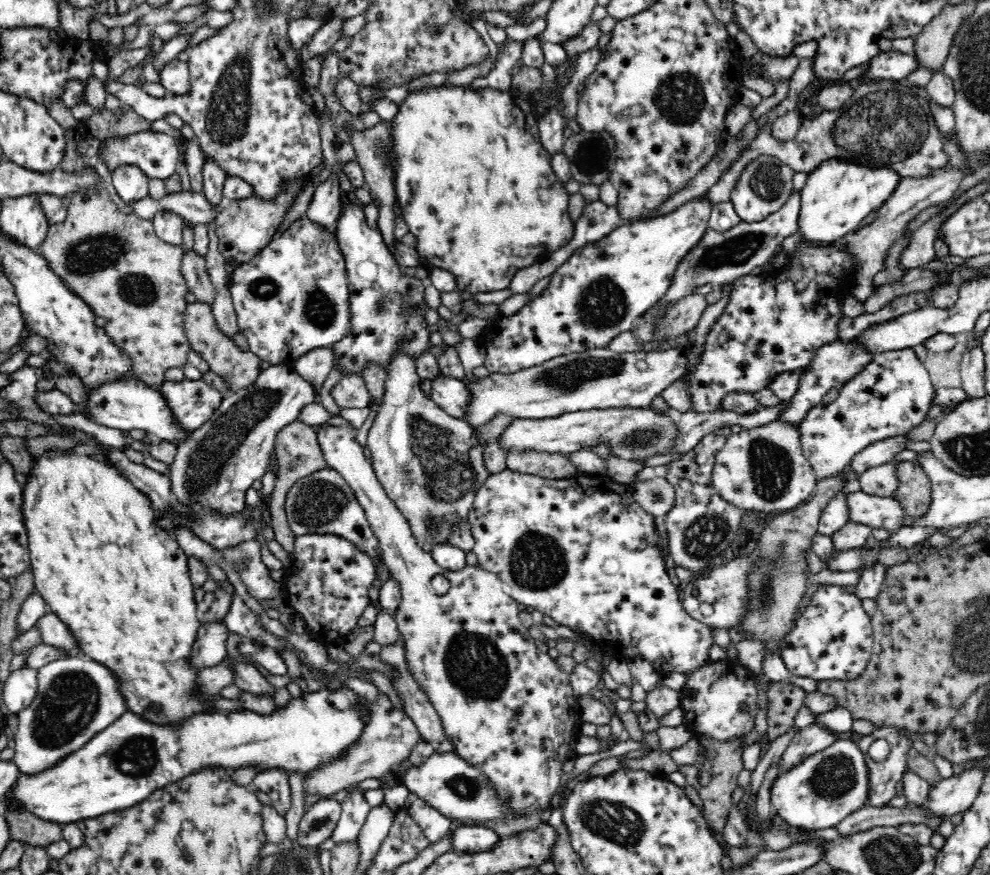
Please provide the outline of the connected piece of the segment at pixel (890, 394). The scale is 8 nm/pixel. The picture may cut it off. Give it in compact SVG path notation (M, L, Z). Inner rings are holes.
M892 349L874 354L872 362L840 388L836 400L827 404L823 402L816 404L814 408L806 412L799 426L800 445L804 449L804 457L808 458L812 471L816 473L816 479L820 481L840 475L852 458L864 448L880 440L903 435L908 430L919 426L933 406L935 388L929 372L924 363L916 357L914 349Z

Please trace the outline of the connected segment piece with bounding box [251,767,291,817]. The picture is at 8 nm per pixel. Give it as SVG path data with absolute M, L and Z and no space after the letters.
M269 768L259 772L254 778L251 786L266 792L272 799L272 806L283 817L291 805L291 788L289 776L282 768Z

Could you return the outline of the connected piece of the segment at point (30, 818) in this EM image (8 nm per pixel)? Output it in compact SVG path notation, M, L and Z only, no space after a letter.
M6 803L2 813L10 829L10 840L19 840L26 847L48 847L63 838L61 824L42 820L33 812Z

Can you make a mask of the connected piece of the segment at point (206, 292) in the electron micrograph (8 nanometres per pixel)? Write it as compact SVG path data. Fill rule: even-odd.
M194 250L184 253L181 260L181 271L189 292L194 294L198 302L204 302L211 306L214 302L216 291L210 280L205 258L200 254L196 254Z

